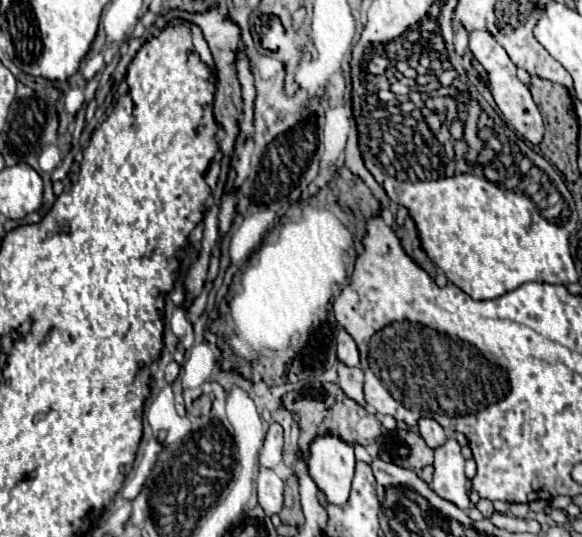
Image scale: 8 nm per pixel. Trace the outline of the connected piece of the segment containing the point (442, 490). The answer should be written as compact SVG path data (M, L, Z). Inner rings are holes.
M448 437L444 445L434 449L434 481L432 489L442 497L458 505L460 509L468 509L470 499L466 491L466 475L464 475L464 457L462 447L454 437Z

